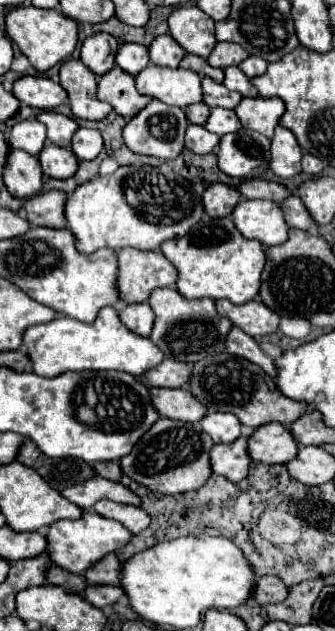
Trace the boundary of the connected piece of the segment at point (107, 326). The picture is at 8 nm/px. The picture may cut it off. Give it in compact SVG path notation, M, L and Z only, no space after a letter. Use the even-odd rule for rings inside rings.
M111 306L99 310L95 322L83 324L75 318L55 318L47 324L29 326L23 334L23 348L31 360L31 372L39 376L57 376L65 370L119 370L133 376L141 376L145 370L157 366L163 360L161 350L125 328L119 322L117 312Z

